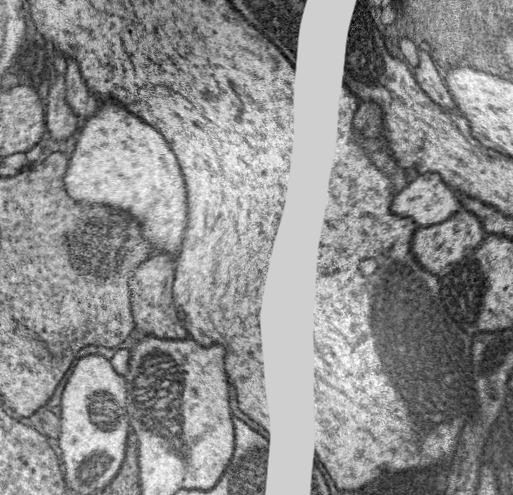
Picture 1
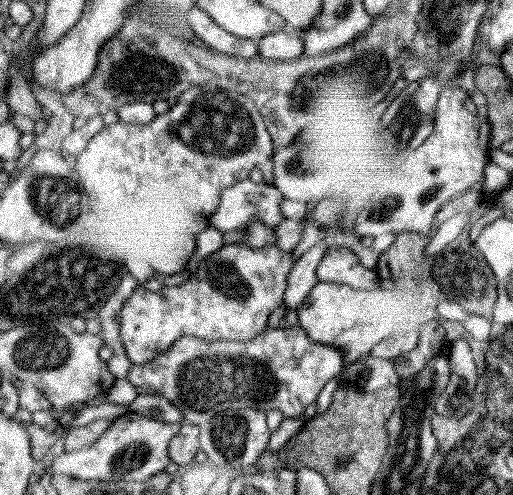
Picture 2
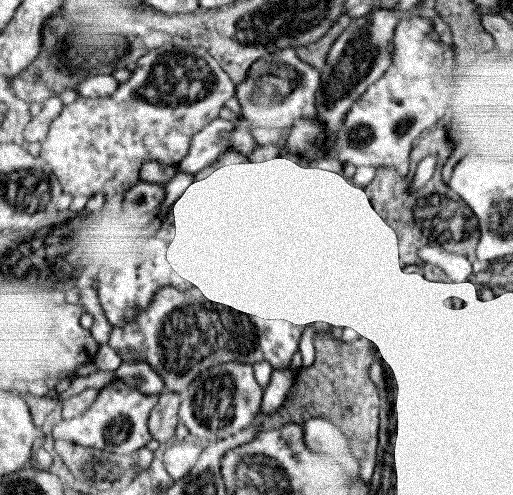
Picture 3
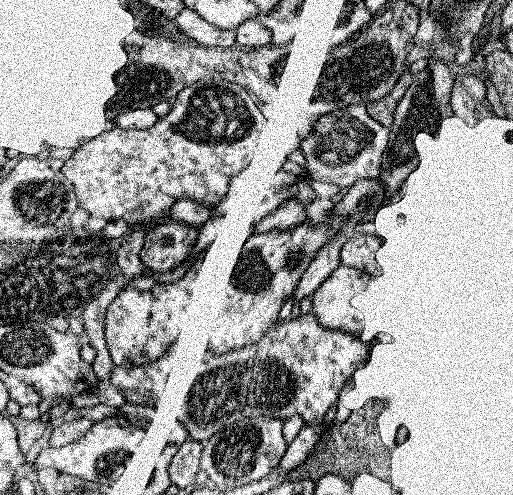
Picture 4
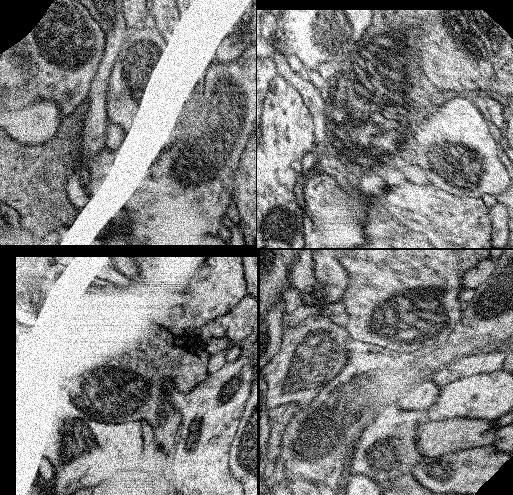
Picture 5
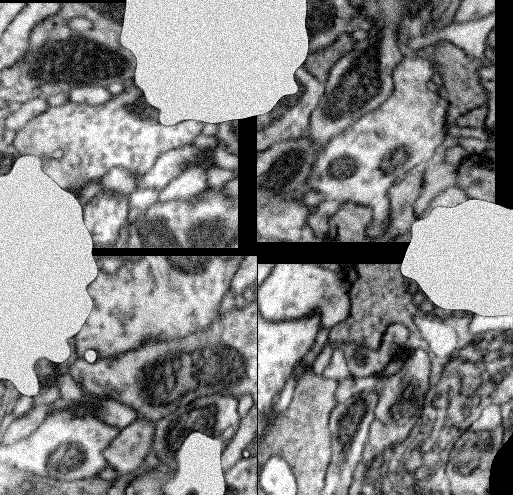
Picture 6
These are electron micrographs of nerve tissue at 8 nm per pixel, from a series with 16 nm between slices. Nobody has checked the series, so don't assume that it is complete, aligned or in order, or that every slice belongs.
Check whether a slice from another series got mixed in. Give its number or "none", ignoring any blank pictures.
1

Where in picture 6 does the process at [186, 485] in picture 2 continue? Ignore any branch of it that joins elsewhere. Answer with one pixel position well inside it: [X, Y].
[151, 486]

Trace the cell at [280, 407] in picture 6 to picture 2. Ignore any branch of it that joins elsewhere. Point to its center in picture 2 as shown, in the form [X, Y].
[324, 399]

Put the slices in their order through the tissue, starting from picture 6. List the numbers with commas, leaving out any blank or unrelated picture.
6, 5, 4, 3, 2

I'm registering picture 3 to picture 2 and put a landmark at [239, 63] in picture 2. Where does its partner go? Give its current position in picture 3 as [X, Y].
[186, 19]

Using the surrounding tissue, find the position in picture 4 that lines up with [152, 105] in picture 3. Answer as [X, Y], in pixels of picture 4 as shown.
[191, 141]

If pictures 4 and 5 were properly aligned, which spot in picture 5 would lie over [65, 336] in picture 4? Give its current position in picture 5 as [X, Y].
[316, 63]

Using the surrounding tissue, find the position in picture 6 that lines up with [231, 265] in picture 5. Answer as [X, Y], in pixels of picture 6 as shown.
[270, 294]

